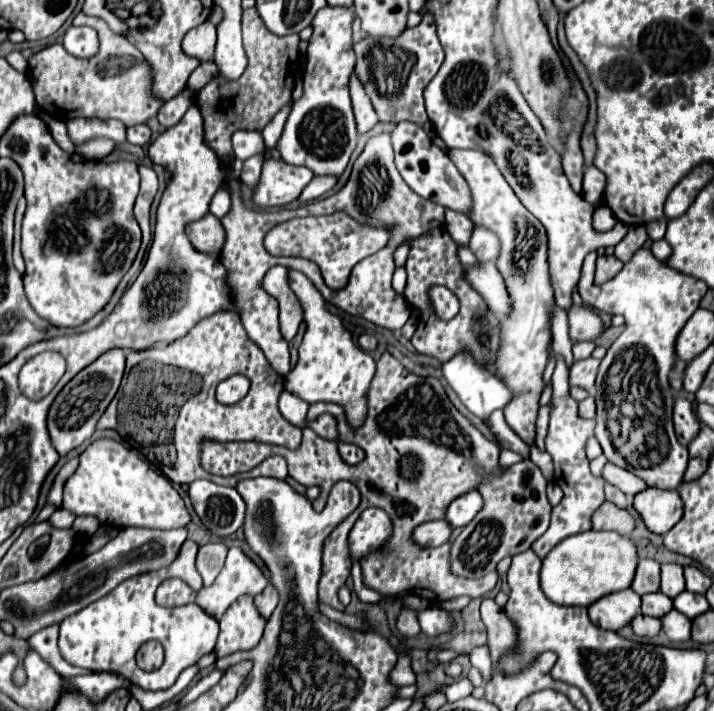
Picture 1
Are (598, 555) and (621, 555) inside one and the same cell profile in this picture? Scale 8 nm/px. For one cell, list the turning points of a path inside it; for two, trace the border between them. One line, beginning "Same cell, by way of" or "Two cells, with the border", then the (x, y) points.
Same cell, by way of (608, 550)

